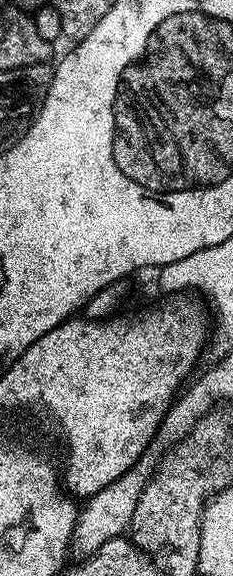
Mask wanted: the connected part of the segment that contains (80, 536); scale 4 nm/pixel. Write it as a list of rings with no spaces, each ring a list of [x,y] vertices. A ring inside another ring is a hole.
[[[198,383],[194,384],[184,395],[185,393],[169,407],[168,413],[165,414],[164,421],[157,427],[152,441],[148,443],[144,453],[137,458],[136,465],[112,481],[111,485],[104,486],[98,493],[85,500],[86,505],[83,510],[81,508],[77,512],[74,528],[71,531],[68,544],[71,556],[76,556],[76,559],[85,559],[100,549],[108,540],[121,536],[129,530],[143,489],[154,477],[154,468],[159,465],[164,454],[168,451],[170,453],[176,447],[180,437],[192,427],[192,424],[203,420],[213,408],[214,402],[210,398],[204,397],[202,387]]]

